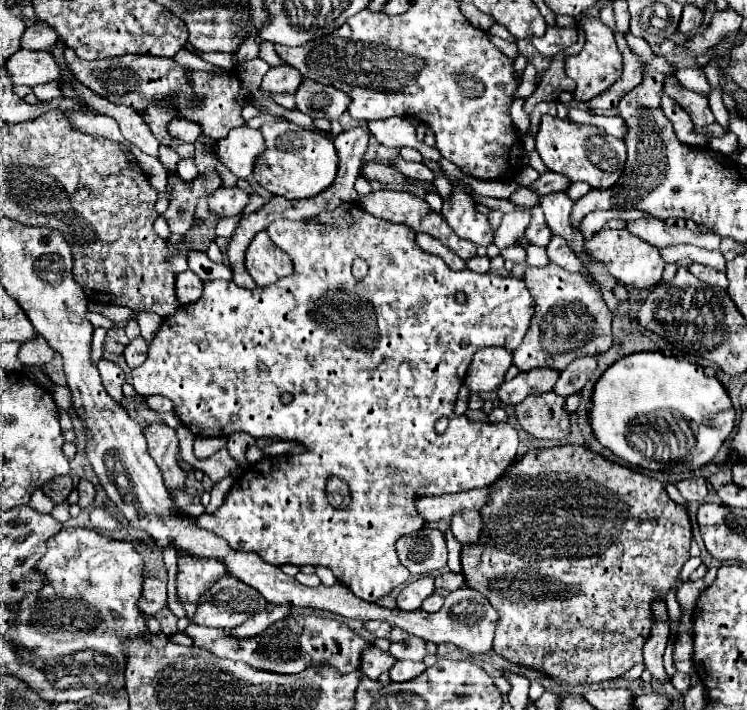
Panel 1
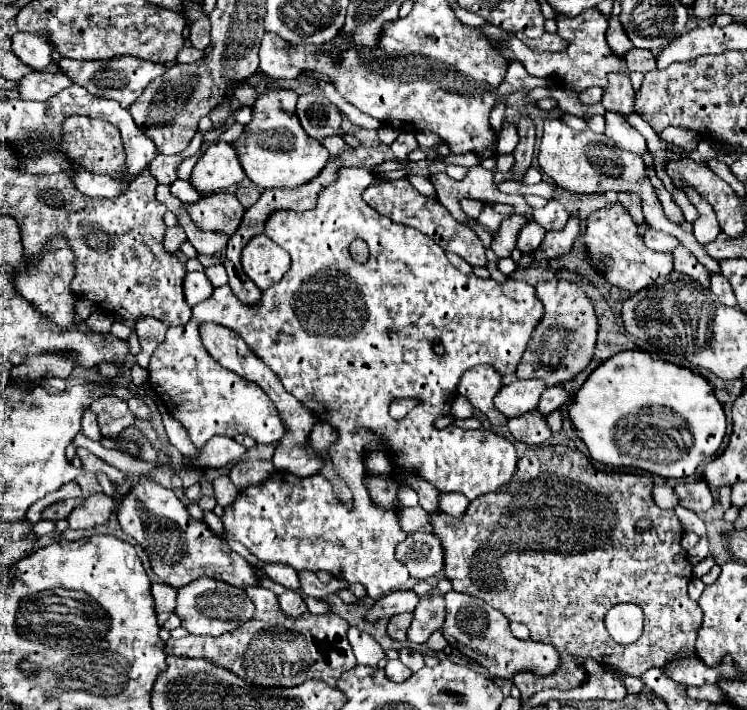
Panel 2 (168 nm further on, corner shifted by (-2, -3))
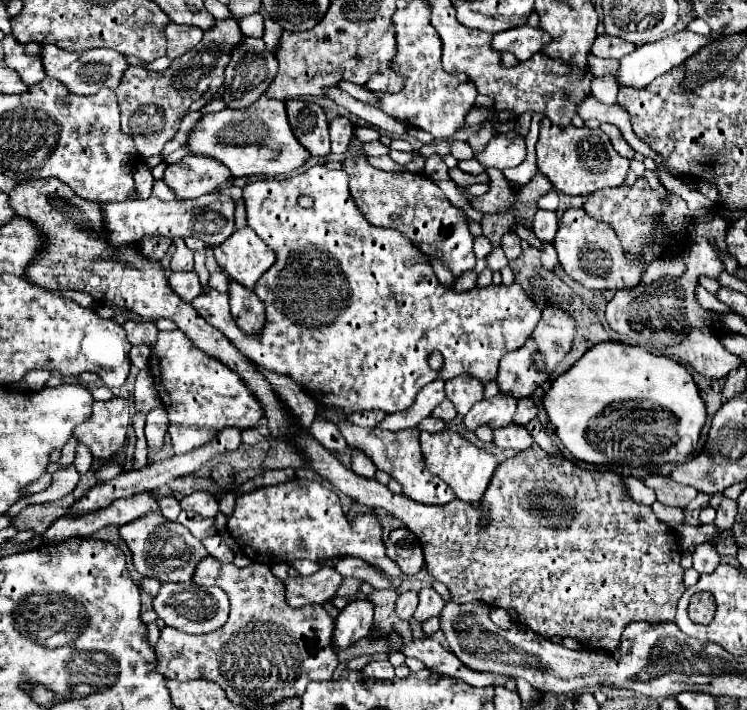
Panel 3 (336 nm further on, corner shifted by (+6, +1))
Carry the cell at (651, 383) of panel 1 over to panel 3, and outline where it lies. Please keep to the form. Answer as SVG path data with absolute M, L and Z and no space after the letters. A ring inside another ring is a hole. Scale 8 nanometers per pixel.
M603 341L585 351L585 355L565 373L551 381L549 391L541 397L549 423L573 457L595 465L659 465L681 463L695 455L701 429L705 425L705 403L691 373L677 361L653 355L643 347L615 341Z

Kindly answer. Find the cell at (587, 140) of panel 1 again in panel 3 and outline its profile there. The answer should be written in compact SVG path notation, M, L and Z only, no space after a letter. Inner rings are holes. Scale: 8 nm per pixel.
M541 119L537 141L537 167L549 177L555 191L565 195L589 195L603 187L619 187L629 171L629 159L621 157L609 143L601 129L589 127L563 127L549 119Z

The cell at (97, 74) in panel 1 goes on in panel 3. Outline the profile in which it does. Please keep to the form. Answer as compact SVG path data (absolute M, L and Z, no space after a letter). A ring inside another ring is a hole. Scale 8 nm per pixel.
M49 43L41 45L41 61L43 61L45 73L65 83L65 87L69 87L69 91L75 95L93 95L101 87L117 87L121 83L121 75L129 67L125 57L117 51L89 49L85 53L71 53L71 51L61 51L59 47Z

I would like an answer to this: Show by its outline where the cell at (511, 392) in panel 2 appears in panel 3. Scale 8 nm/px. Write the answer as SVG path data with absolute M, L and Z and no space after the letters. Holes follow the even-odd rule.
M495 395L491 399L481 399L473 405L473 409L463 417L463 425L467 431L475 431L481 425L489 425L491 429L507 427L515 415L517 401L507 395Z

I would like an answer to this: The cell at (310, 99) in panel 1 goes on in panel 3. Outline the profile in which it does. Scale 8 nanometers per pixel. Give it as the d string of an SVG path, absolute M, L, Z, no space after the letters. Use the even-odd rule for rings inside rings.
M289 99L285 103L289 125L297 137L297 141L309 151L311 157L325 157L329 147L329 127L327 117L319 103Z

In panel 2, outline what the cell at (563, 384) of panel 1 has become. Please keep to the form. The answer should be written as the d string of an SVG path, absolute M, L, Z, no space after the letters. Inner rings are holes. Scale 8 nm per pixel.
M559 383L559 385L553 385L553 387L547 387L541 395L541 403L537 407L541 407L541 411L545 411L545 415L553 413L555 409L561 409L561 407L569 407L573 403L573 397L565 391L565 387Z

